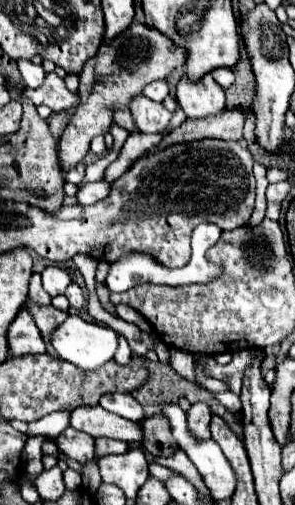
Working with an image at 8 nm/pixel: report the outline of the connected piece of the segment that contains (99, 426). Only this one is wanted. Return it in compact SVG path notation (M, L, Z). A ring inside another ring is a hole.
M85 406L71 412L71 426L75 430L91 430L85 432L93 438L105 436L115 438L123 442L141 442L143 440L143 428L137 422L125 420L113 412L103 410L101 406Z

